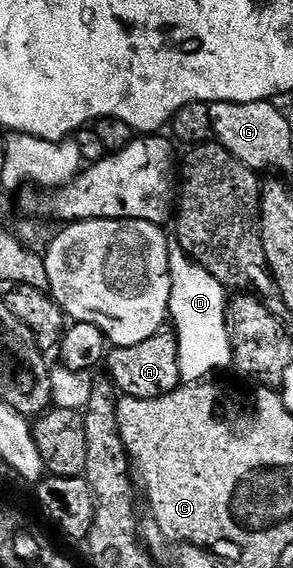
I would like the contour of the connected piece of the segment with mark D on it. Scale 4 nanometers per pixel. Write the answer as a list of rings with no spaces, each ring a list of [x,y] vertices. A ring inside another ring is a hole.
[[[176,241],[169,244],[171,301],[169,319],[179,341],[179,369],[186,384],[193,385],[209,377],[212,371],[233,363],[233,341],[227,318],[227,288],[195,260]]]

